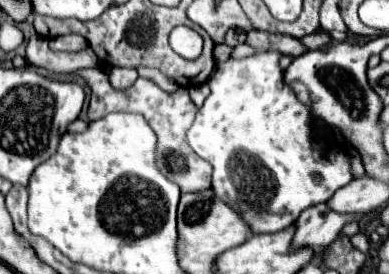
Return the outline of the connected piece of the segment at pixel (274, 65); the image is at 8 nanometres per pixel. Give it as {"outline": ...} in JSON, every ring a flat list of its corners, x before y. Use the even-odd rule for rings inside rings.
{"outline":[[265,51,255,53,247,59,229,59,225,63,217,63,213,75,207,81,211,95,199,109,195,123,187,133,191,149,213,165,215,195,221,197,221,201,225,201,229,207,233,207,233,211,243,215,253,235,287,229,297,221,303,209,329,201,337,189,353,179,349,159,345,159,341,145,313,145,313,129,317,129,317,125,313,123,313,113,309,111,309,107,299,103,293,91,283,83,279,57,281,55,277,51],[313,173,319,173,321,181,315,181]]}

